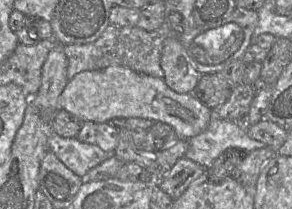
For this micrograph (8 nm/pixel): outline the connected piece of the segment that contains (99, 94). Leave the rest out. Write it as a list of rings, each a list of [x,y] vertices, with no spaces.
[[[114,65],[100,70],[83,71],[68,81],[59,96],[59,108],[81,121],[107,123],[117,117],[140,117],[170,125],[178,139],[188,140],[203,132],[211,118],[212,110],[194,94],[179,94],[168,87],[164,79]]]

